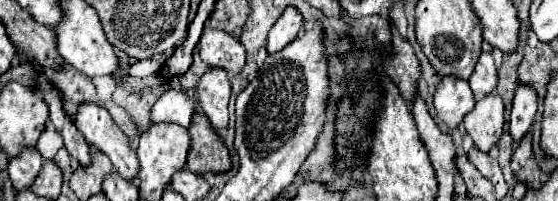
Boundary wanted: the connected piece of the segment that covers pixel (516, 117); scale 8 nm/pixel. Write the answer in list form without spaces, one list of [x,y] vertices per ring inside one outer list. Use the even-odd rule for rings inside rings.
[[[518,84],[514,92],[514,102],[512,102],[512,112],[510,112],[510,134],[514,140],[522,140],[522,136],[528,132],[528,128],[534,122],[536,114],[536,102],[538,94],[534,86]]]

